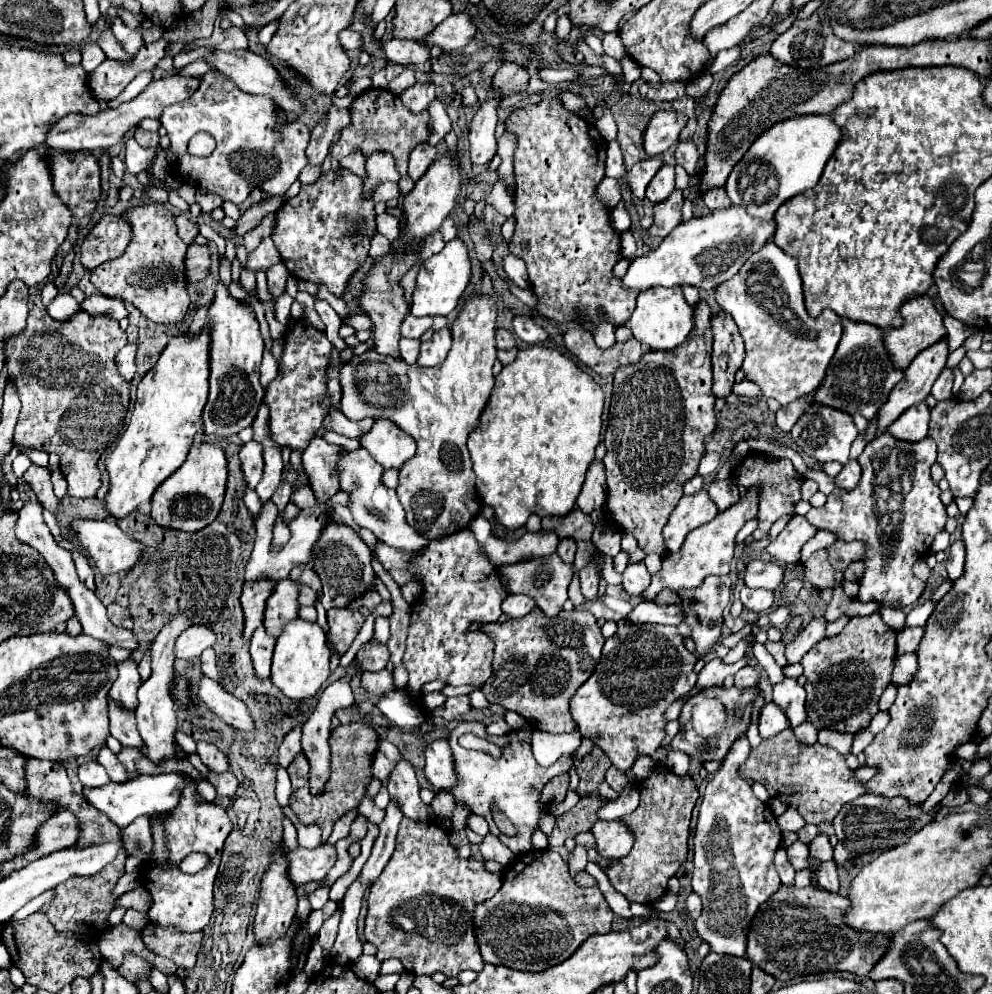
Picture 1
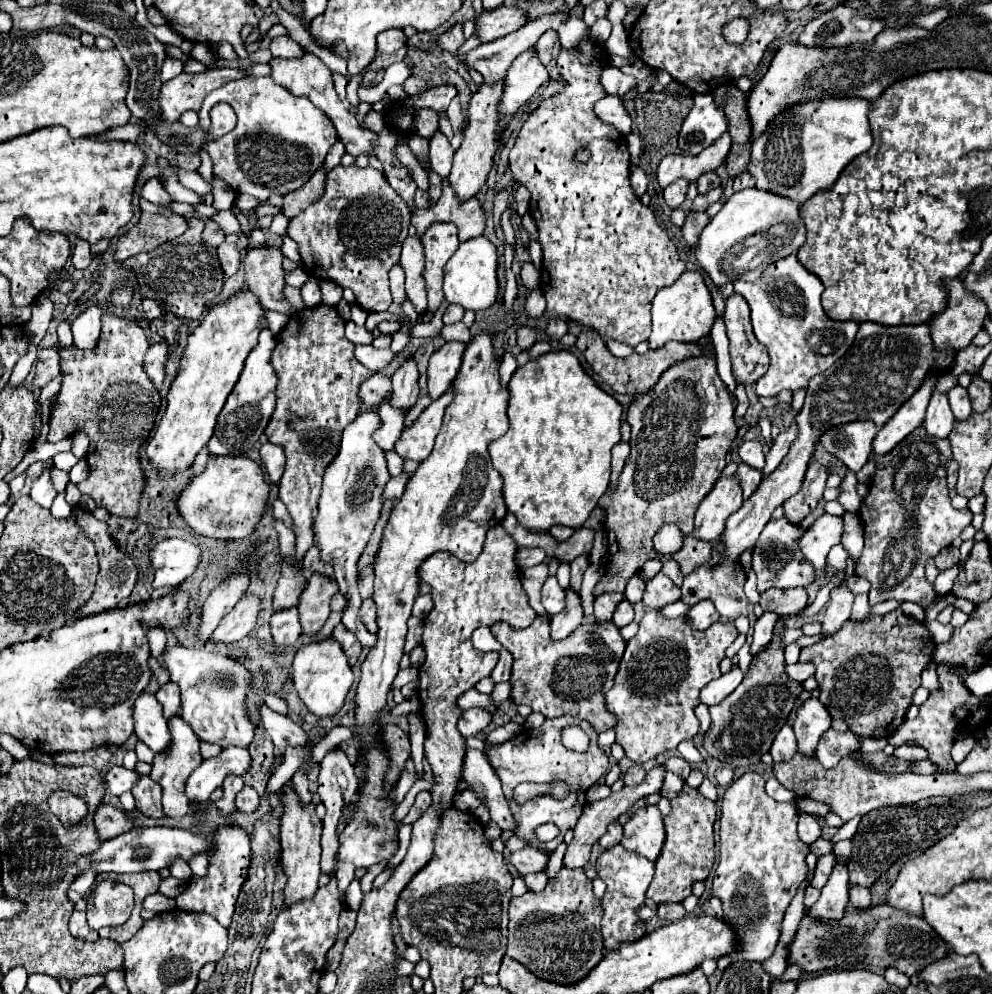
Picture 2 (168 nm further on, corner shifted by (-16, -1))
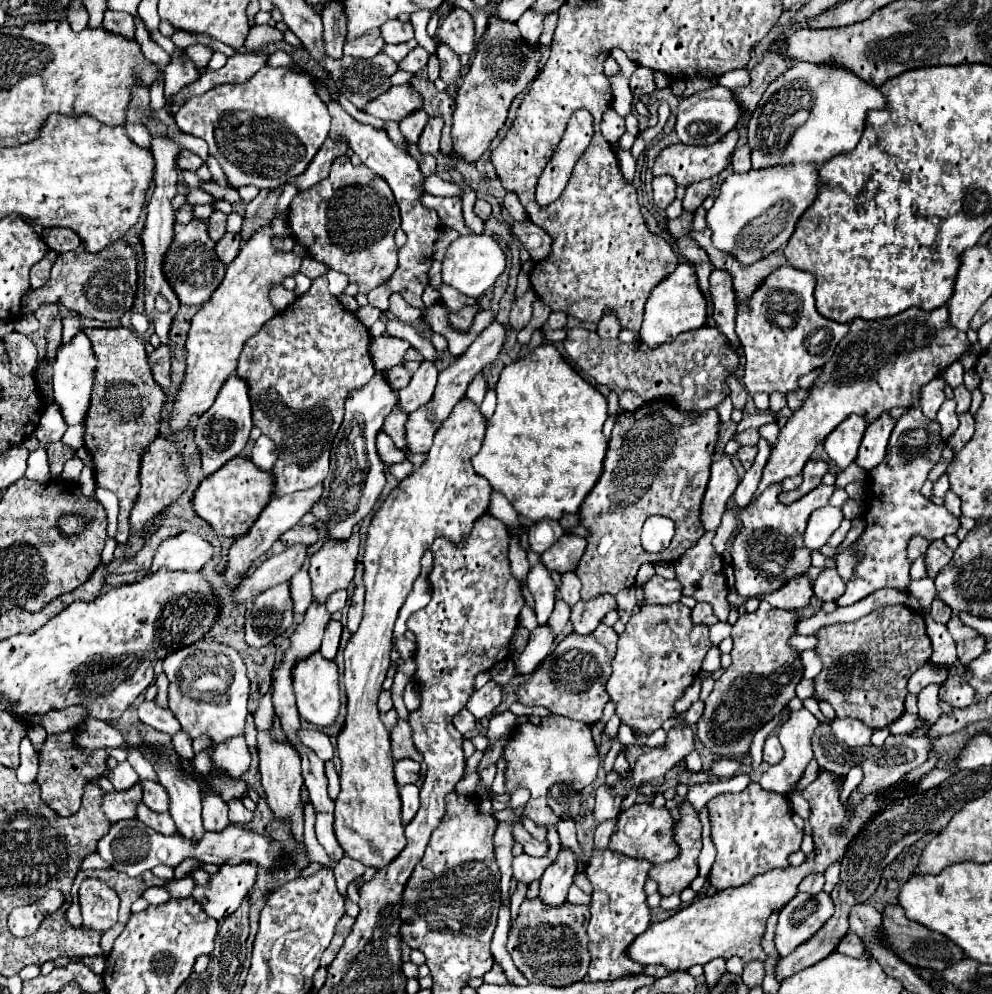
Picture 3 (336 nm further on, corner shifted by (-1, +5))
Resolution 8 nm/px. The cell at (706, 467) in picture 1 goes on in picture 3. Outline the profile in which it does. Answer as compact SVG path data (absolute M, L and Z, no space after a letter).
M749 428L741 434L735 434L735 440L741 442L741 446L747 446L747 444L757 444L759 442L759 428Z

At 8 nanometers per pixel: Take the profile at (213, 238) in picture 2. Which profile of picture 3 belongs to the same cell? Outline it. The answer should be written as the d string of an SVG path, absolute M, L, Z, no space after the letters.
M213 212L213 216L209 218L209 236L217 242L223 238L225 234L225 226L227 226L227 214L223 212Z

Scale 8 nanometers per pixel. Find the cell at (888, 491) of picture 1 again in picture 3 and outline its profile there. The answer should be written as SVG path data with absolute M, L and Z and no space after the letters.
M921 408L907 410L895 424L891 440L887 446L887 458L879 468L869 472L869 498L865 522L867 528L861 534L859 556L863 558L857 564L853 578L847 582L847 590L837 598L839 606L851 606L861 598L873 594L879 588L897 588L907 590L910 562L907 560L907 544L913 534L919 534L927 540L941 540L947 534L955 534L959 528L959 518L955 518L947 508L935 506L921 496L921 486L927 480L931 468L939 462L945 444L937 436L937 420L927 420Z

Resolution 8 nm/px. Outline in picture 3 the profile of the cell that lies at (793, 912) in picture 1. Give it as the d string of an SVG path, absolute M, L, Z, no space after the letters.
M897 904L897 906L887 906L885 912L883 912L883 924L885 924L885 932L889 932L889 940L893 940L893 948L897 948L897 952L901 952L901 958L911 964L913 968L933 968L933 970L945 970L949 966L953 966L955 962L963 960L965 954L961 950L959 954L959 948L957 944L953 944L949 938L941 936L939 932L933 932L933 930L927 930L925 926L909 920L903 912L903 908Z

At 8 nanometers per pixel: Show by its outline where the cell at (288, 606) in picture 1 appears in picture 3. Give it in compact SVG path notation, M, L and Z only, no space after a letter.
M355 526L349 540L327 536L323 546L311 554L309 574L313 582L313 598L317 602L325 602L335 590L349 588L355 574L359 544L359 526Z

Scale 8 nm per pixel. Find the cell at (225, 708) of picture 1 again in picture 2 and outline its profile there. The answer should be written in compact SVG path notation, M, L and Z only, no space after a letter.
M260 704L258 712L260 712L264 730L268 730L278 750L284 750L286 746L304 746L308 742L308 736L304 734L304 730L298 724L294 724L288 716L272 712L266 704Z

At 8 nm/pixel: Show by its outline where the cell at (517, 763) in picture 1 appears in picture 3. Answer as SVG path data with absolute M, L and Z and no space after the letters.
M563 716L541 718L539 726L531 722L519 726L519 730L513 732L511 742L505 748L503 756L507 758L507 772L505 772L507 792L513 792L519 786L529 788L531 798L523 814L547 830L559 821L545 800L549 788L555 782L563 782L581 790L583 786L589 786L597 778L597 770L601 762L597 748L593 744L591 726L575 722L575 720L565 720Z

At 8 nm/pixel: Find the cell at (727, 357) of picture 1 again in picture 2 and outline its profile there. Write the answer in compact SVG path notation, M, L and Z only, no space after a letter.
M738 294L726 298L724 322L730 338L732 374L738 384L754 384L768 370L768 350L752 334L748 304Z

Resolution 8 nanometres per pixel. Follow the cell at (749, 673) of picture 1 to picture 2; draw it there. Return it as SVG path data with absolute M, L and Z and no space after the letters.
M794 664L794 666L786 666L784 672L788 674L788 678L792 680L798 680L798 682L804 682L806 678L814 676L814 666L812 664Z

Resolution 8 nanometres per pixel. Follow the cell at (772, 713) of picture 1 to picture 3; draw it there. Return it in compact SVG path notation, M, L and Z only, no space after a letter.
M773 734L773 736L769 736L767 740L765 740L765 746L763 746L763 760L769 764L769 766L773 766L773 764L779 764L781 762L781 758L783 758L783 746L781 746L781 742L779 742L779 738Z

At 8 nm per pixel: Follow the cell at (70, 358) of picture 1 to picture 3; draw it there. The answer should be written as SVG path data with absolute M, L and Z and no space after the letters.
M88 328L85 334L93 344L93 350L97 354L97 372L95 372L95 386L93 386L93 400L87 416L91 416L91 446L85 446L95 462L95 482L103 488L109 488L119 498L119 544L127 544L129 538L129 512L137 500L139 494L139 464L141 464L141 452L143 448L157 436L159 430L159 418L161 410L165 406L165 392L163 388L153 380L151 366L147 362L145 352L145 340L141 344L139 336L131 328Z

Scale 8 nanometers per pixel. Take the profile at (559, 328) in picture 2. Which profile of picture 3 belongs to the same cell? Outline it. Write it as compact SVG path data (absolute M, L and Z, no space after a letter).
M551 312L545 328L557 330L557 328L565 328L565 324L567 324L567 314L565 312Z

